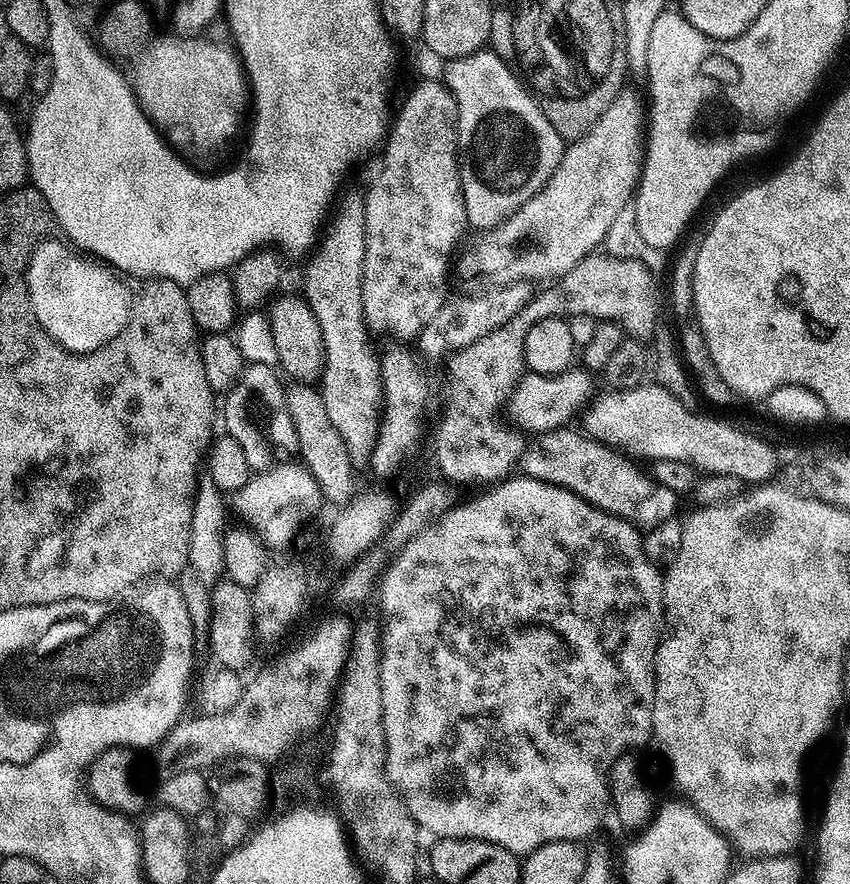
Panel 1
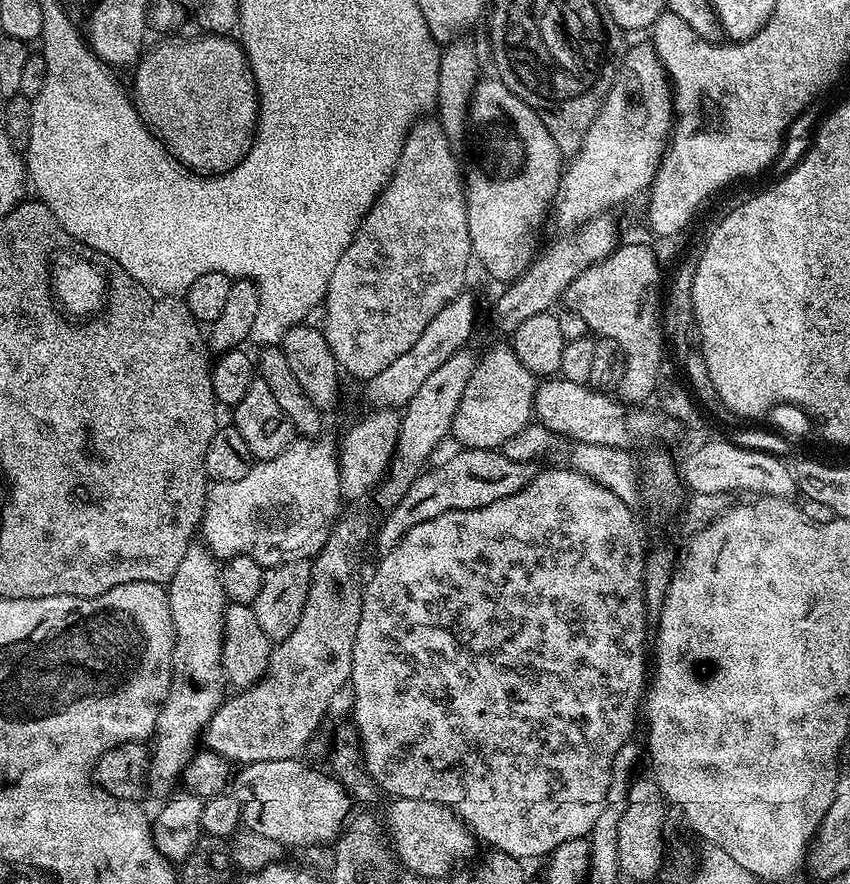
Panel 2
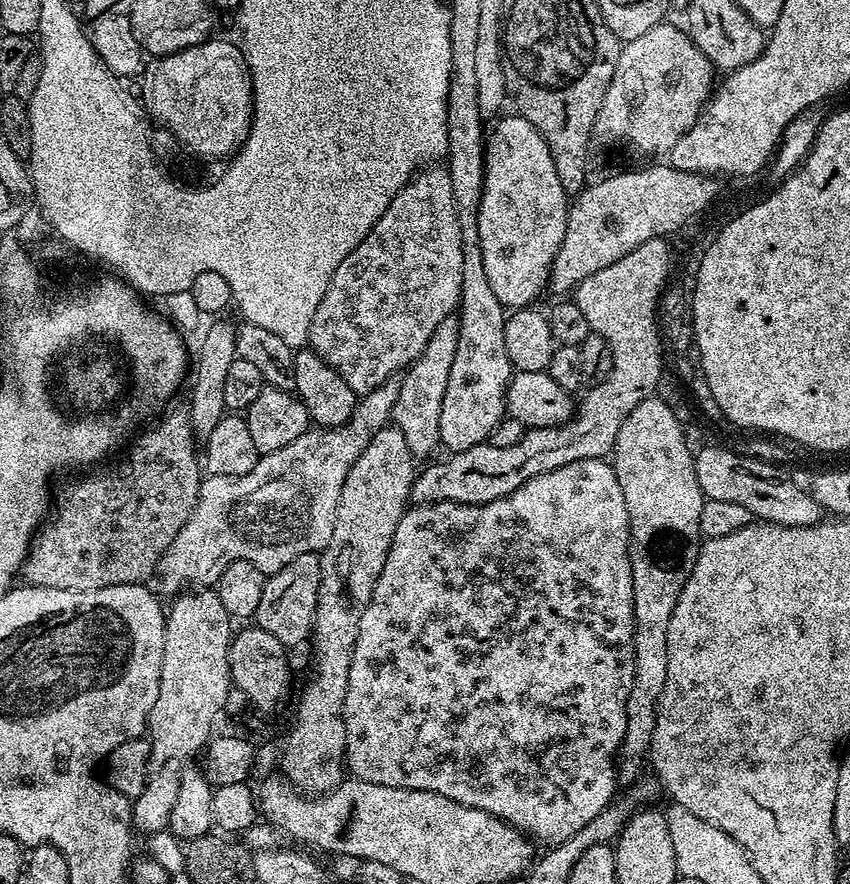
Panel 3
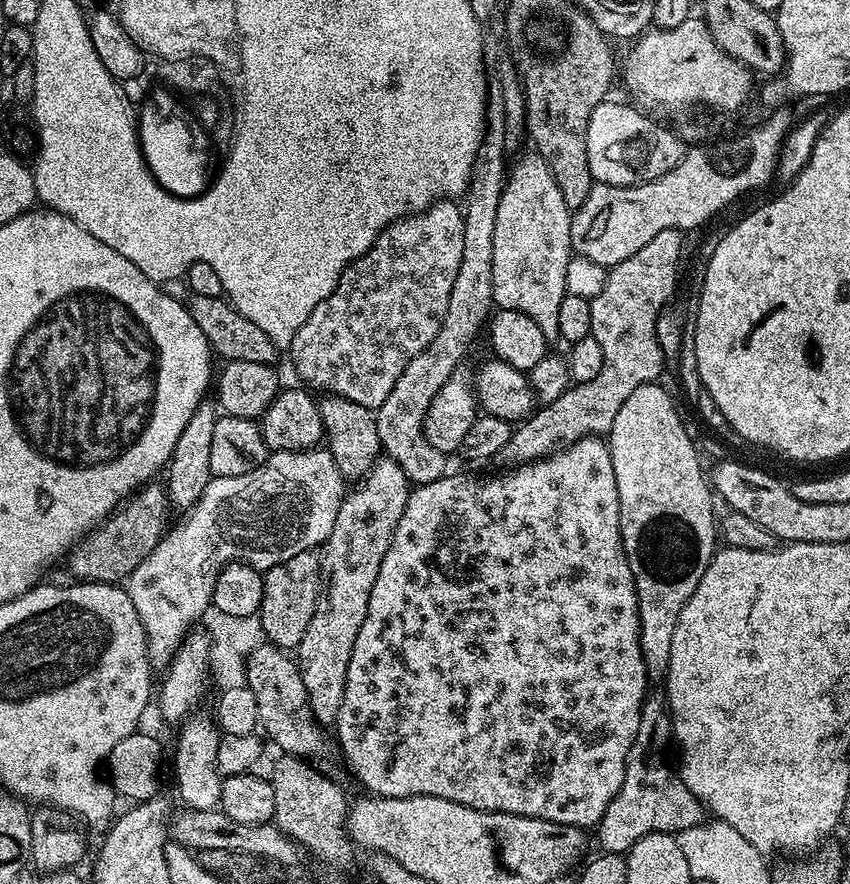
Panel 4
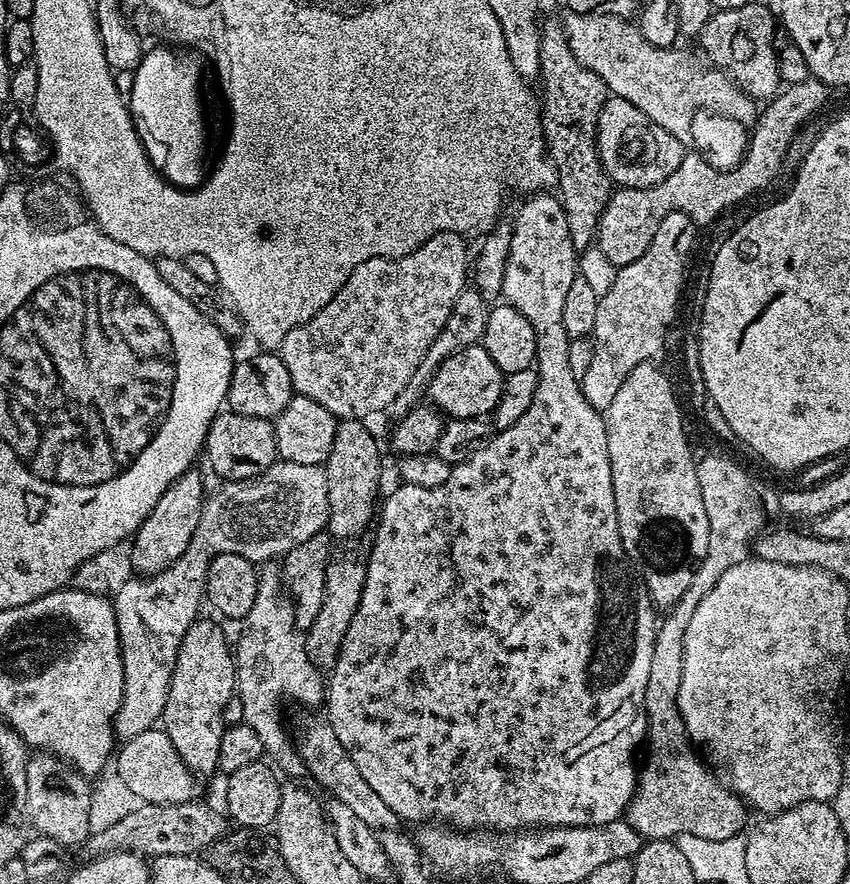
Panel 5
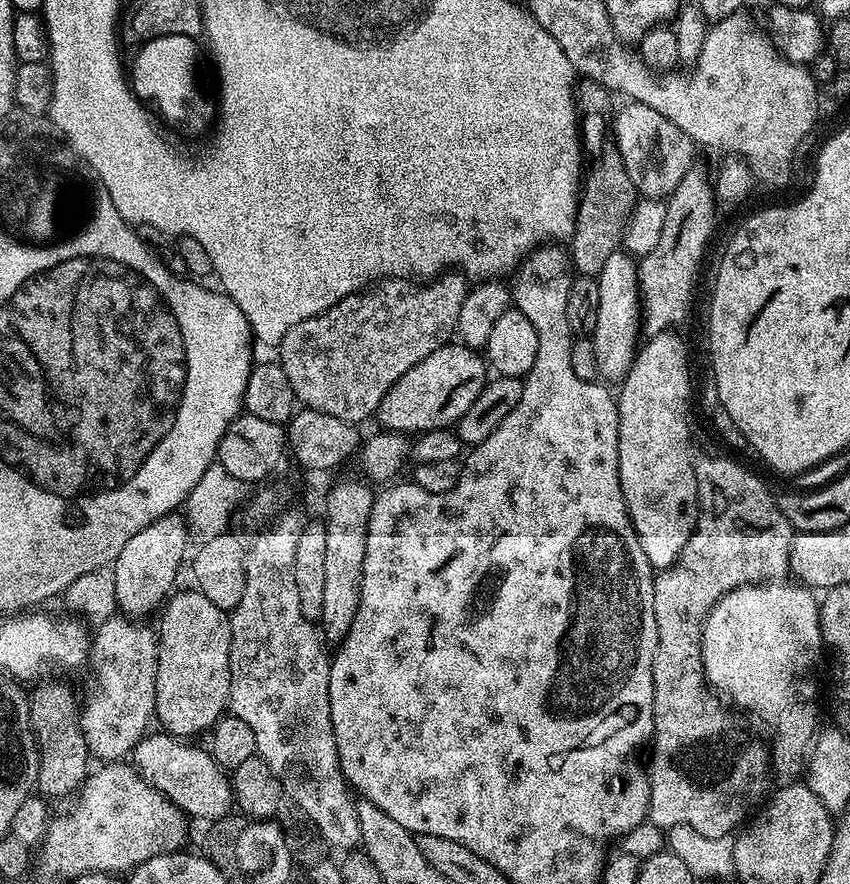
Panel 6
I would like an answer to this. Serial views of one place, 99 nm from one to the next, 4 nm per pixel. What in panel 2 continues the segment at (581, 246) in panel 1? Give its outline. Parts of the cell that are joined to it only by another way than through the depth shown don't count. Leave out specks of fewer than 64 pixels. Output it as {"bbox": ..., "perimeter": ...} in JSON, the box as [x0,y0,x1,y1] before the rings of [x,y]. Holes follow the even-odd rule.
{"bbox":[554,43,673,230],"perimeter":[[[651,43],[636,44],[633,48],[631,45],[620,61],[620,68],[603,106],[598,110],[594,122],[590,122],[586,138],[582,138],[582,146],[561,171],[554,201],[554,216],[556,212],[556,220],[564,230],[575,229],[590,218],[607,213],[615,204],[638,195],[640,191],[641,195],[651,185],[660,159],[664,157],[664,150],[668,147],[673,119],[672,89],[658,54],[652,49]]]}

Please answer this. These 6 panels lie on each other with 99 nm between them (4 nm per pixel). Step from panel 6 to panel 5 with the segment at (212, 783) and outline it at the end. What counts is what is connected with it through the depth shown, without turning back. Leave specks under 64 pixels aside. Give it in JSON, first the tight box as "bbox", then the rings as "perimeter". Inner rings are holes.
{"bbox":[114,727,198,804],"perimeter":[[[163,727],[151,728],[125,740],[119,748],[114,756],[114,769],[121,776],[127,789],[138,794],[146,804],[190,803],[197,799],[198,777],[186,766],[170,738],[164,733]]]}

